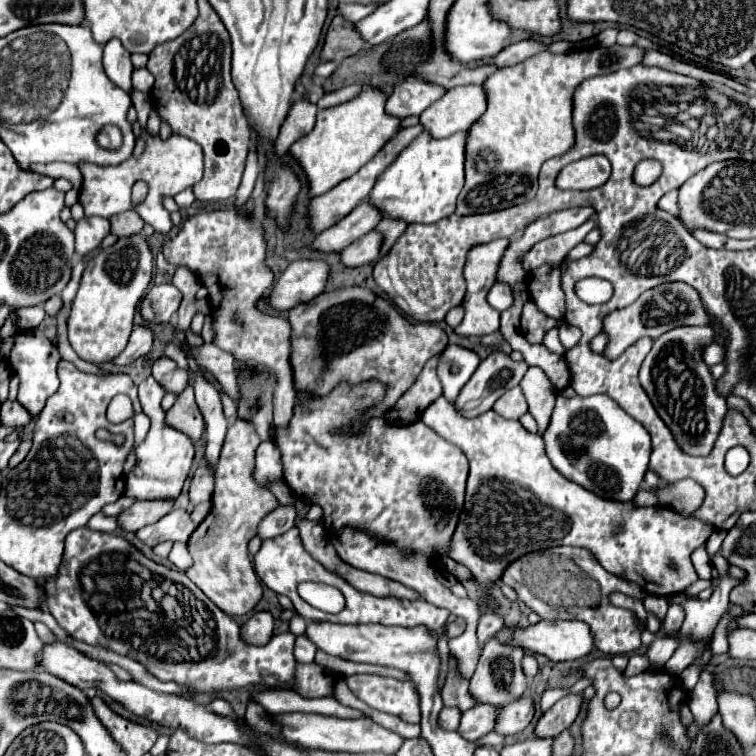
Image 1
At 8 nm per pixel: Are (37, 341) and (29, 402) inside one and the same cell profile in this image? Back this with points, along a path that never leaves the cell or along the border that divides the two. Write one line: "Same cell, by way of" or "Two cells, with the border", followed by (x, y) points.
Same cell, by way of (38, 372)

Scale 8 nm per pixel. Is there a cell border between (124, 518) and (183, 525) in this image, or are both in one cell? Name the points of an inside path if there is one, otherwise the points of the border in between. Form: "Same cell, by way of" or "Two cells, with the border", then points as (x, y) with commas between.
Two cells, with the border (137, 532), (142, 527), (146, 527), (146, 525), (156, 523), (156, 521), (162, 519), (164, 515), (170, 513), (174, 508)

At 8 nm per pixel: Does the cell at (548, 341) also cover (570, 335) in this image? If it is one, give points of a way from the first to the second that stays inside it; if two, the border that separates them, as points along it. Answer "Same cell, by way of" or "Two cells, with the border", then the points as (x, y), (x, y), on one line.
Two cells, with the border (565, 322), (559, 328), (559, 340), (560, 343), (562, 343), (562, 345), (564, 346), (564, 349), (567, 350)

